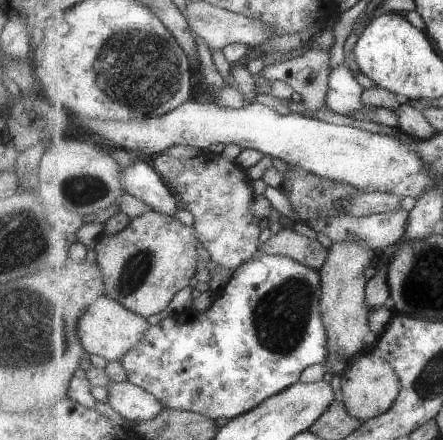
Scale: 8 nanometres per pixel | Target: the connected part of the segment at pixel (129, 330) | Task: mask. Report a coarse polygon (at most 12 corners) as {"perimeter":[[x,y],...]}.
{"perimeter":[[103,294],[79,318],[88,354],[117,362],[149,318]]}

